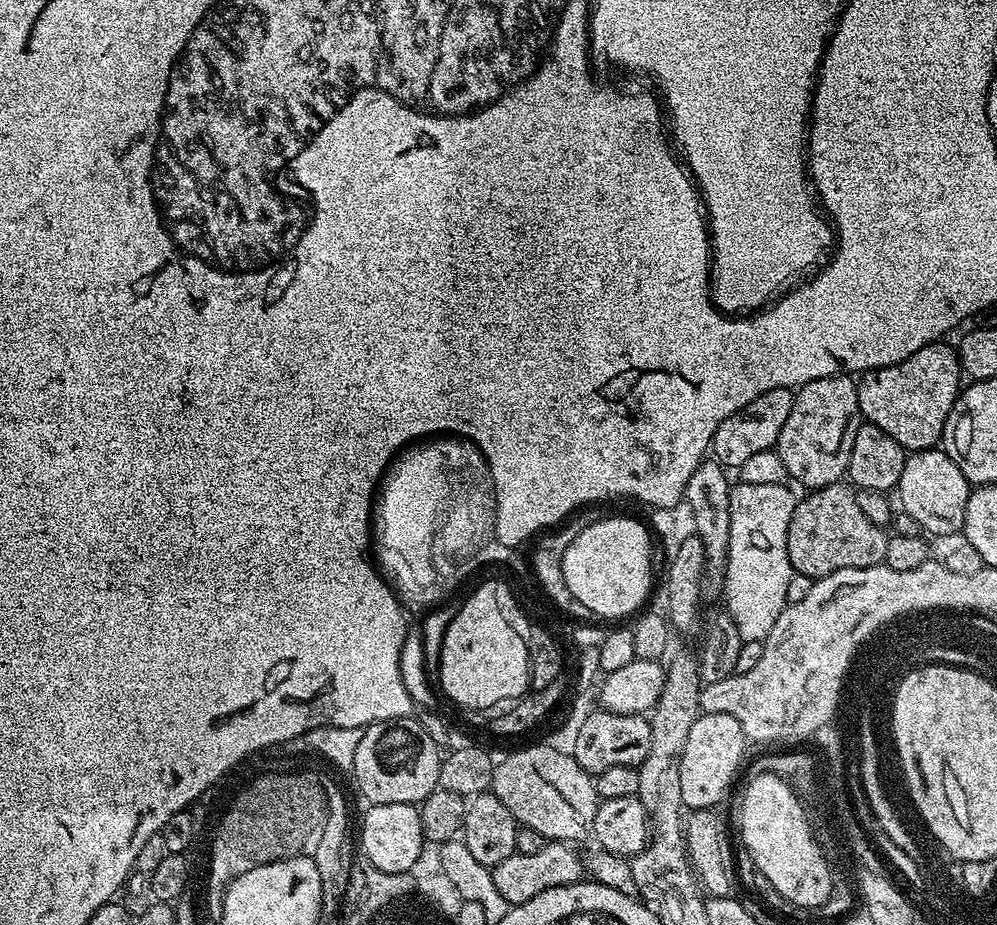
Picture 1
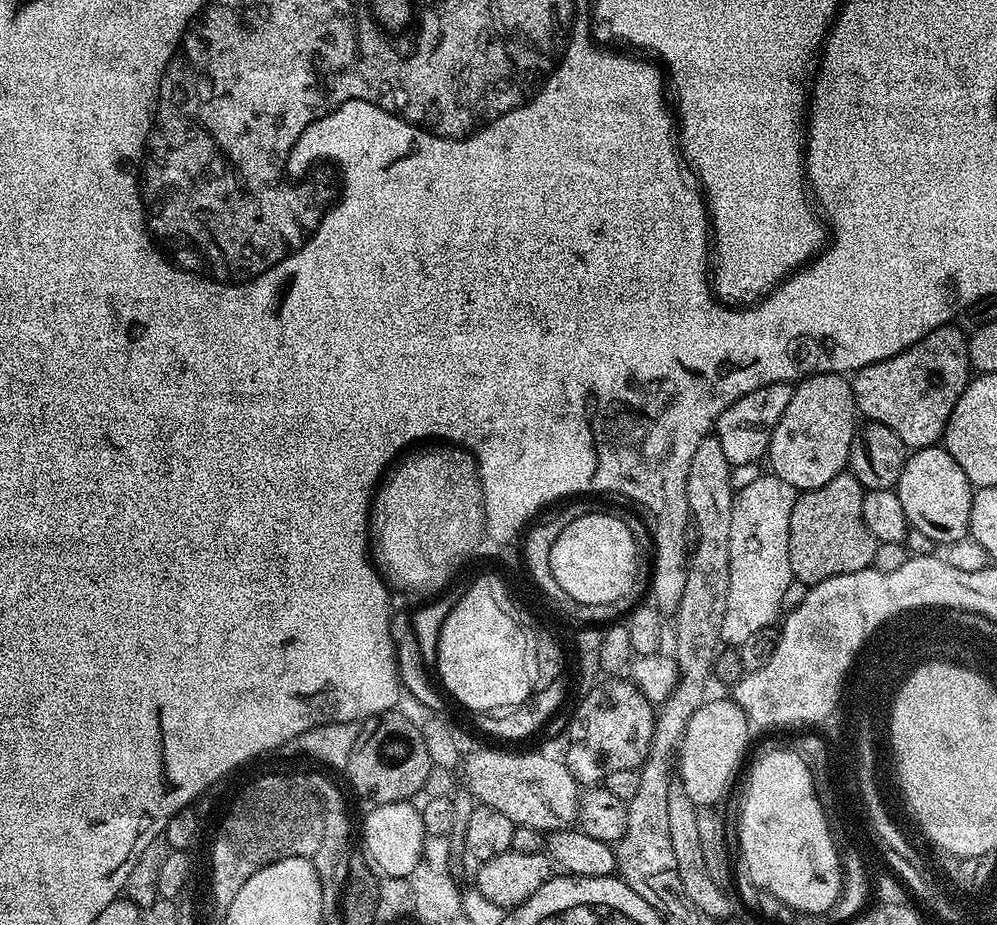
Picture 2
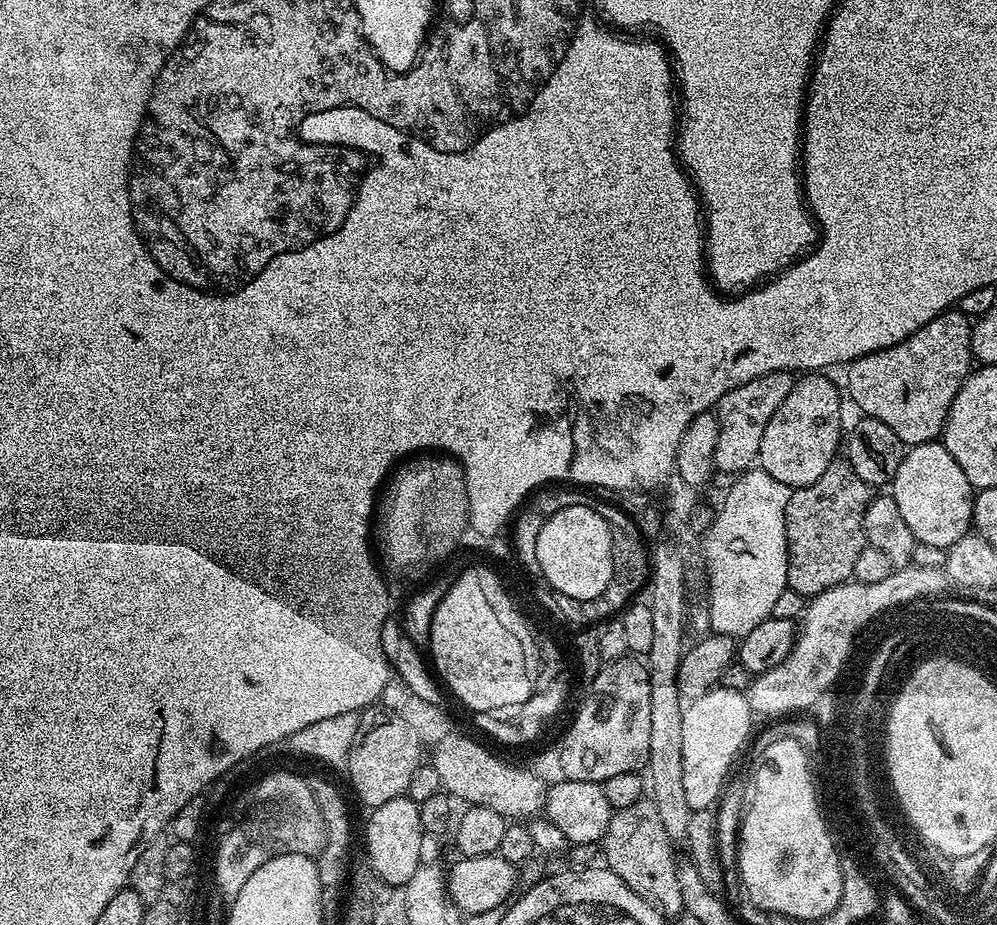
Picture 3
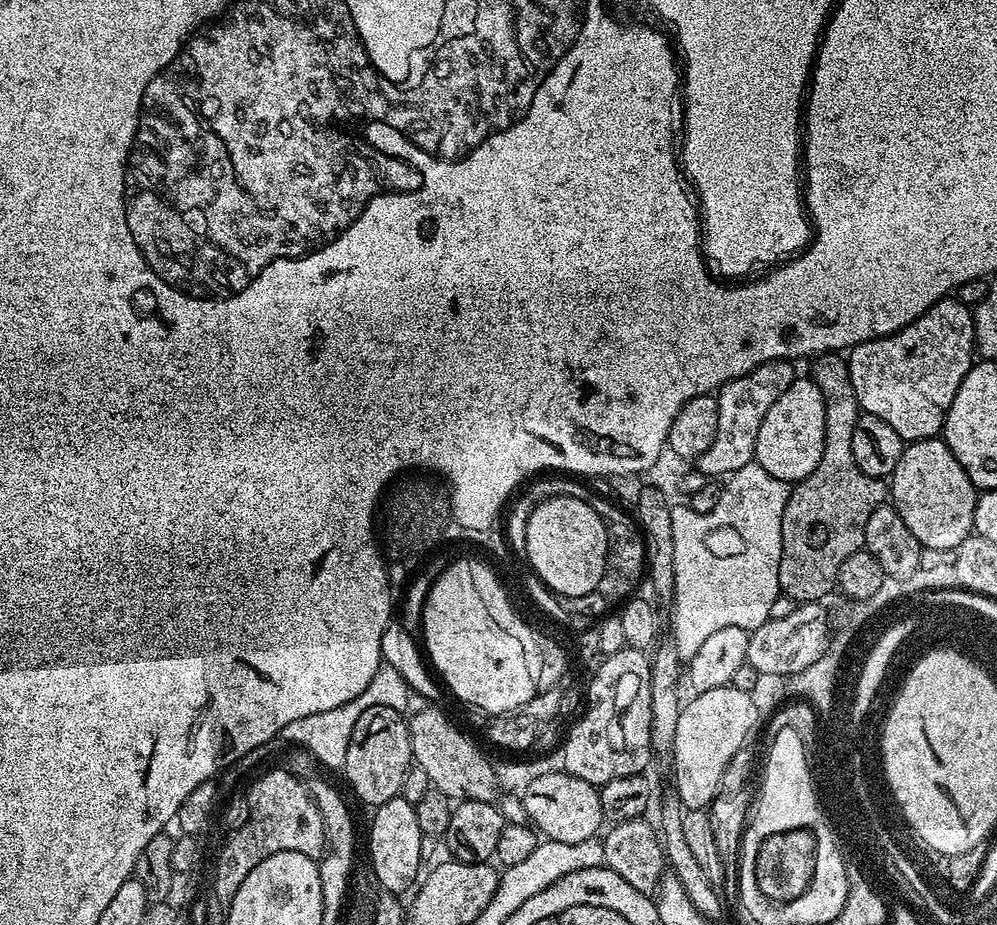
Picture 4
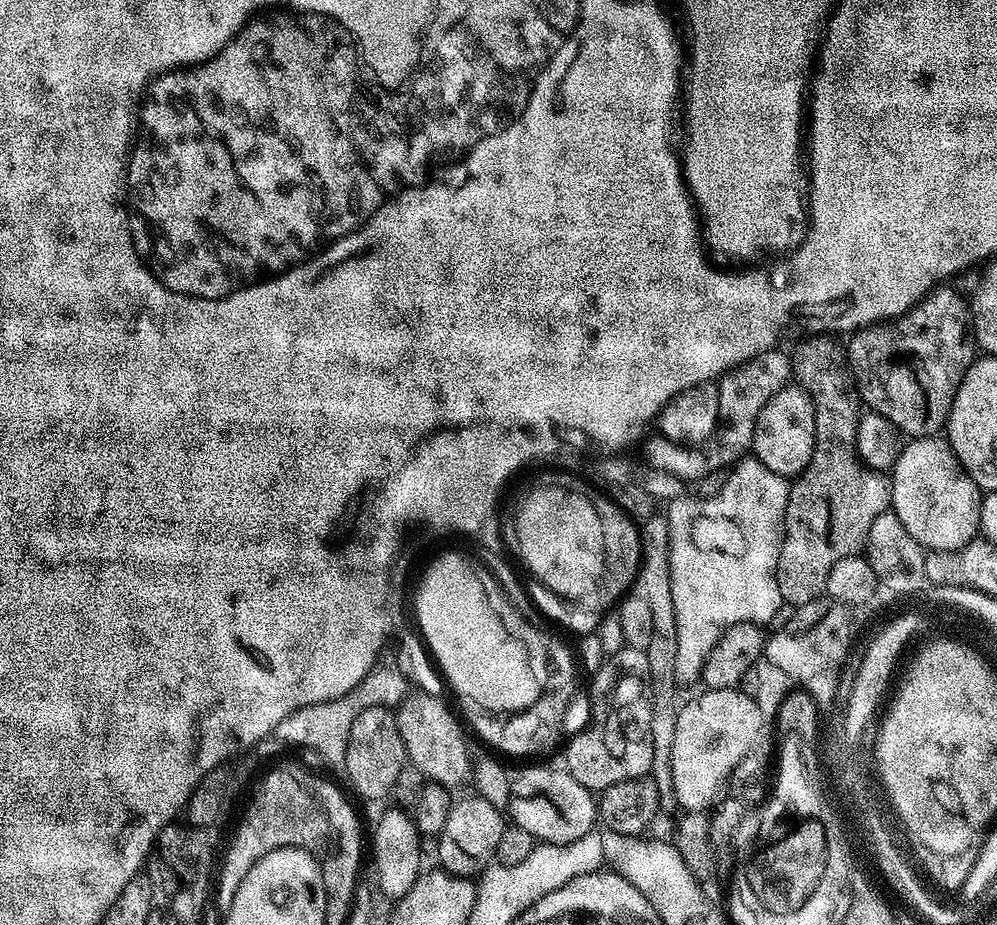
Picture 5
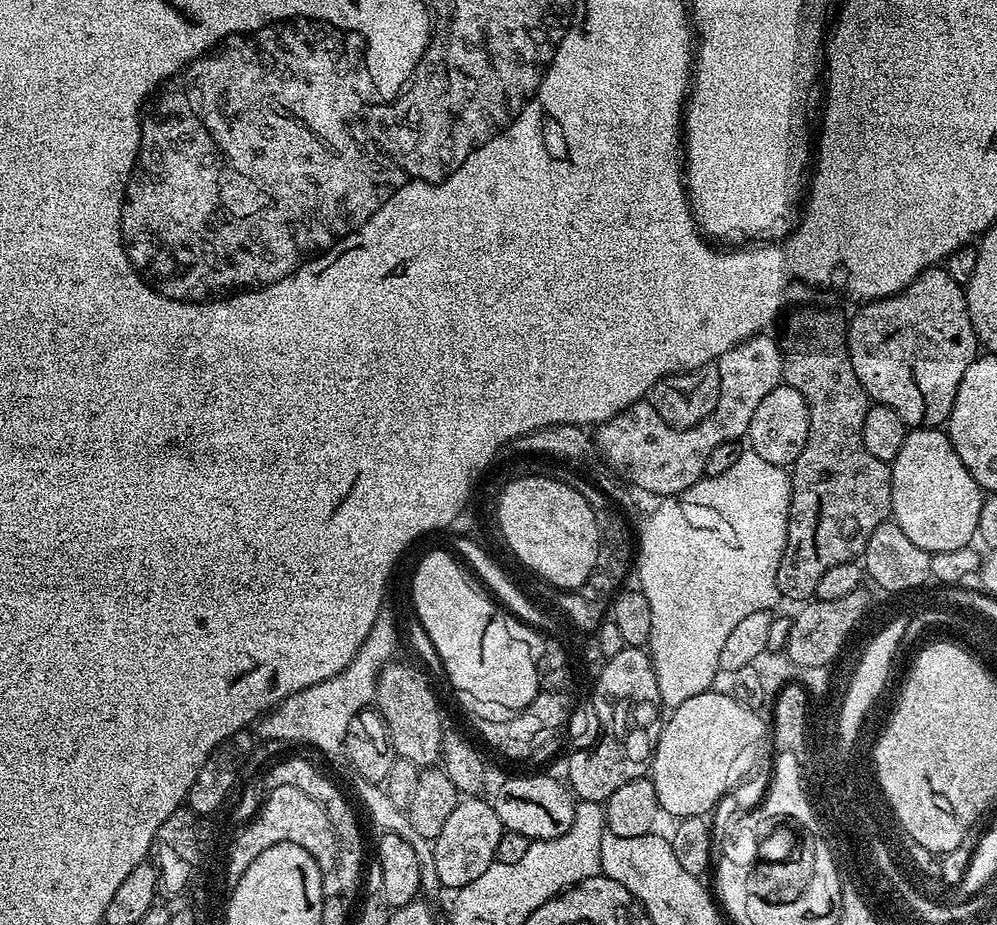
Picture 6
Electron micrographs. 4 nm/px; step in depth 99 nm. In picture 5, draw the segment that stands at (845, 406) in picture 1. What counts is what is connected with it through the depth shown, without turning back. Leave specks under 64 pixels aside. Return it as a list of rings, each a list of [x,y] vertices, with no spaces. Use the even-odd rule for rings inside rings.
[[[792,382],[788,387],[778,390],[766,406],[762,406],[762,414],[758,414],[758,422],[754,426],[754,438],[750,449],[751,455],[766,466],[766,470],[774,470],[774,474],[785,478],[799,476],[801,470],[810,462],[810,454],[814,454],[814,402],[810,394],[799,384]]]

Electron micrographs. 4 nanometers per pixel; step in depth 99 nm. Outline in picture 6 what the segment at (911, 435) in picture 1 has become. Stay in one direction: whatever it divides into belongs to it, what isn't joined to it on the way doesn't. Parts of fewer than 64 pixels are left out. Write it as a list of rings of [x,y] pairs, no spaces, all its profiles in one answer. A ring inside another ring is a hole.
[[[943,267],[926,269],[904,291],[881,300],[861,303],[848,320],[848,353],[869,401],[885,404],[902,418],[909,429],[938,428],[947,425],[962,374],[970,370],[978,355],[978,341],[970,322],[964,288],[950,278]]]

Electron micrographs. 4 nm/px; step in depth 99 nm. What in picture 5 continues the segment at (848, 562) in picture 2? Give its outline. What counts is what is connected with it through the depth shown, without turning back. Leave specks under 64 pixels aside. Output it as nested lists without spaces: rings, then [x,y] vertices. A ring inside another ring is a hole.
[[[812,334],[807,337],[796,348],[796,353],[791,353],[792,374],[795,383],[810,394],[814,402],[814,454],[810,454],[810,462],[803,468],[799,476],[791,481],[788,490],[788,501],[784,511],[784,526],[782,529],[782,539],[780,542],[780,553],[778,554],[778,566],[776,567],[776,581],[780,591],[781,601],[785,604],[795,604],[797,606],[808,604],[812,600],[821,599],[825,595],[824,587],[826,578],[830,578],[830,569],[834,567],[834,562],[839,562],[842,558],[861,555],[864,551],[864,543],[870,534],[870,525],[878,519],[878,514],[889,511],[892,507],[892,482],[885,473],[875,472],[872,468],[861,462],[860,455],[856,449],[856,439],[858,438],[858,422],[862,415],[862,401],[856,389],[856,380],[852,376],[852,369],[848,367],[848,354],[843,343],[839,344],[837,337],[832,334]]]

